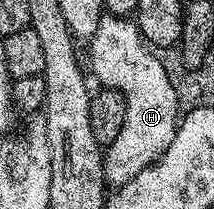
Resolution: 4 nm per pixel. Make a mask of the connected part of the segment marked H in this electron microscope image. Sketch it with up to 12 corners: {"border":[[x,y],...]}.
{"border":[[102,17],[88,39],[102,87],[125,97],[104,151],[116,188],[175,136],[174,97],[136,21]]}

